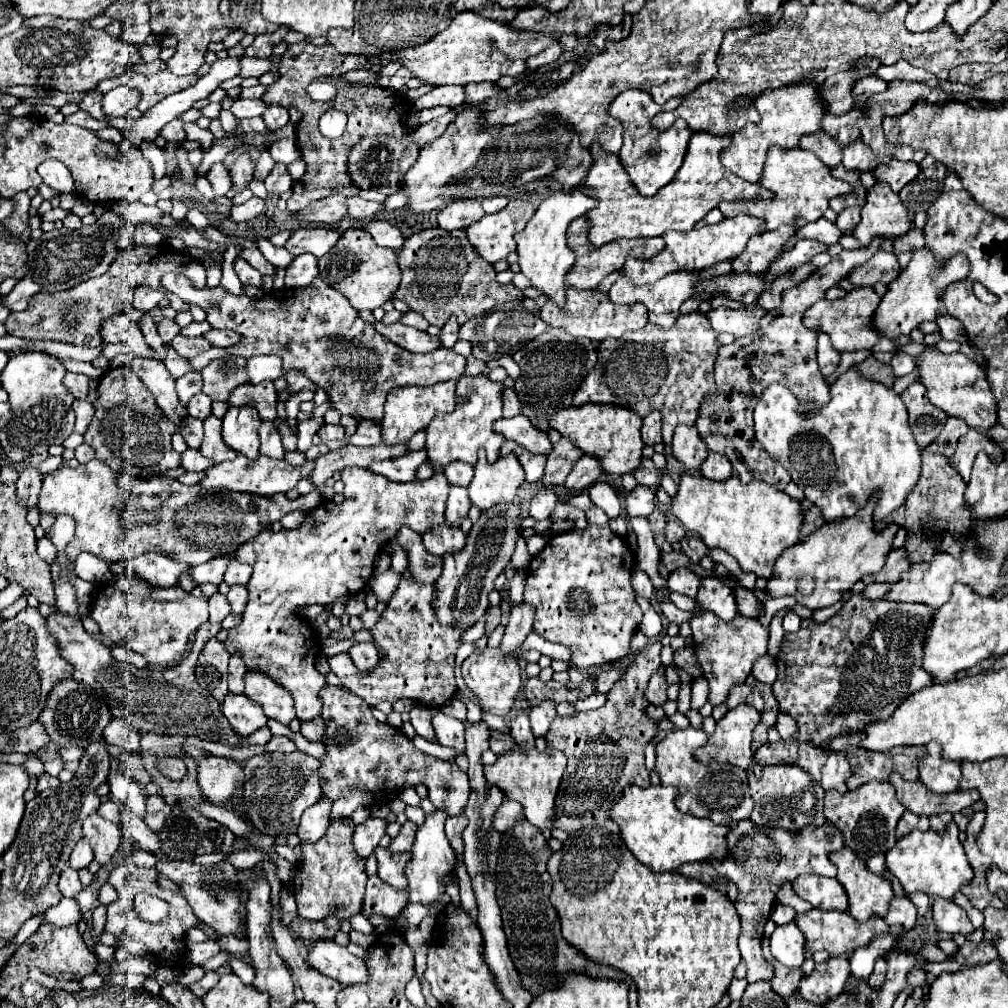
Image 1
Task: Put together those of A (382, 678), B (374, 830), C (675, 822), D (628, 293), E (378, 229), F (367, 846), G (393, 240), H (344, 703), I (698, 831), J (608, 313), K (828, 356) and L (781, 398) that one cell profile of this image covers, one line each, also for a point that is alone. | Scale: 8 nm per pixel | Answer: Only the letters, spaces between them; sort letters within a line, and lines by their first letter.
A
B F
C I
D
E G
H
J
K
L

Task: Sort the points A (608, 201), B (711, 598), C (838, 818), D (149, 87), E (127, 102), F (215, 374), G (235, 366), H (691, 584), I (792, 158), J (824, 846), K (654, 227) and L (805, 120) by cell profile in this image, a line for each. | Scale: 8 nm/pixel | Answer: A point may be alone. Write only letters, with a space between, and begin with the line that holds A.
A K
B
C
D
E
F G
H
I
J
L

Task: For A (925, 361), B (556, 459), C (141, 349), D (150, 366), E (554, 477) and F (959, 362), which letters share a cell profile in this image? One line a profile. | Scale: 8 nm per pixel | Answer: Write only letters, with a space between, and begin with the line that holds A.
A F
B E
C
D

